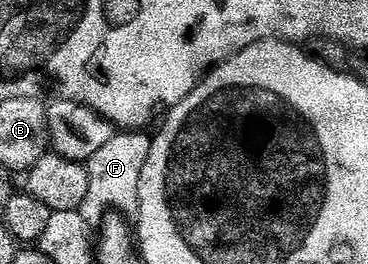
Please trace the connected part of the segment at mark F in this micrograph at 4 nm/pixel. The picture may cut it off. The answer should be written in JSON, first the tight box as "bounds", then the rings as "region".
{"bounds":[78,130,150,225],"region":[[[126,130],[111,135],[108,142],[100,146],[86,162],[88,190],[78,209],[79,216],[87,225],[99,225],[108,211],[130,214],[138,208],[140,169],[150,149],[150,136],[142,130]]]}

